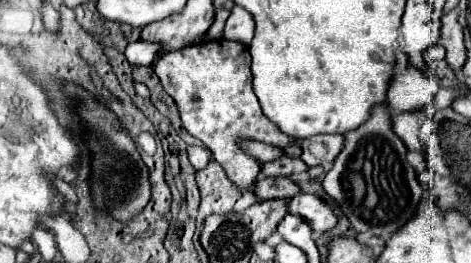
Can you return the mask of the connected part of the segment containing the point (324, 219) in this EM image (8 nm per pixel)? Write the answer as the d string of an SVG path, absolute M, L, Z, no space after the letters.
M299 194L299 196L291 198L289 212L307 220L309 226L321 234L327 230L333 230L339 222L333 208L315 194Z

